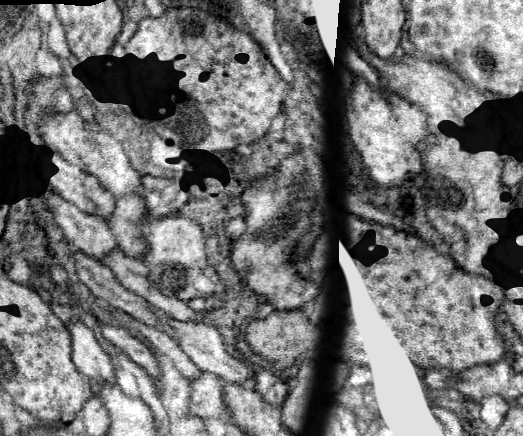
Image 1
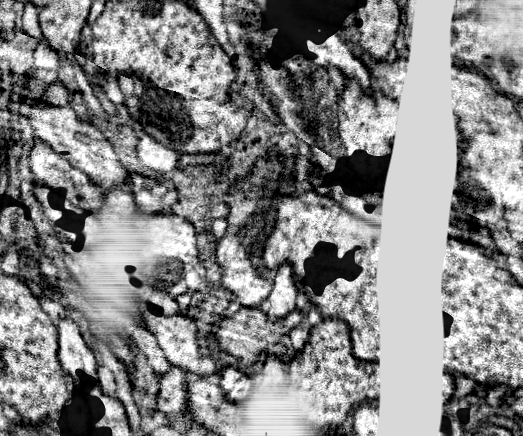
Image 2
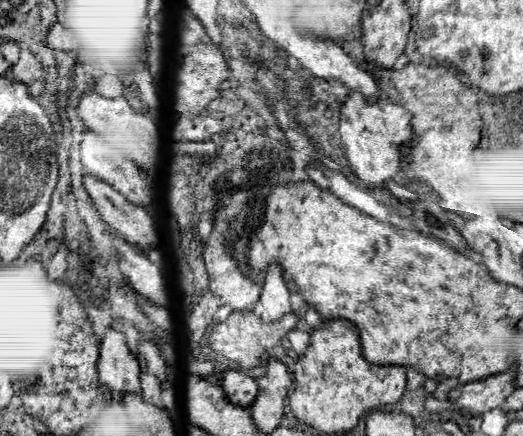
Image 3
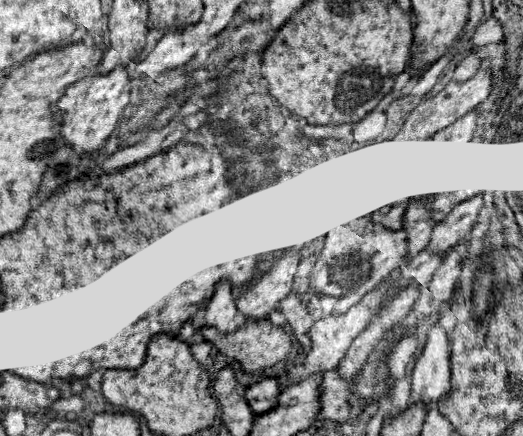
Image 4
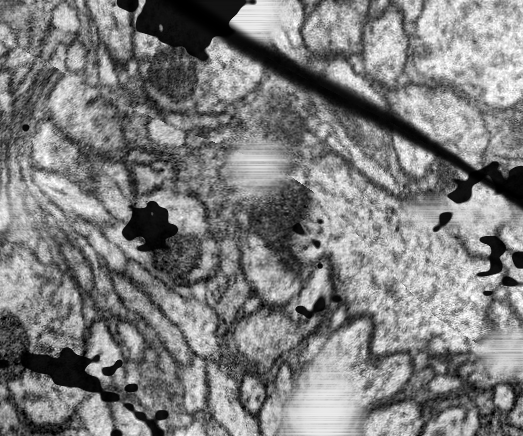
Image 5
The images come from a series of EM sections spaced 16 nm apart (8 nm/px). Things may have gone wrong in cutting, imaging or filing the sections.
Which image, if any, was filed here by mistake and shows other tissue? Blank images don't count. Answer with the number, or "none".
none

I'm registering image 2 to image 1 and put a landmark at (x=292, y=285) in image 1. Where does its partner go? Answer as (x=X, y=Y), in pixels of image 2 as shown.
(x=254, y=281)

